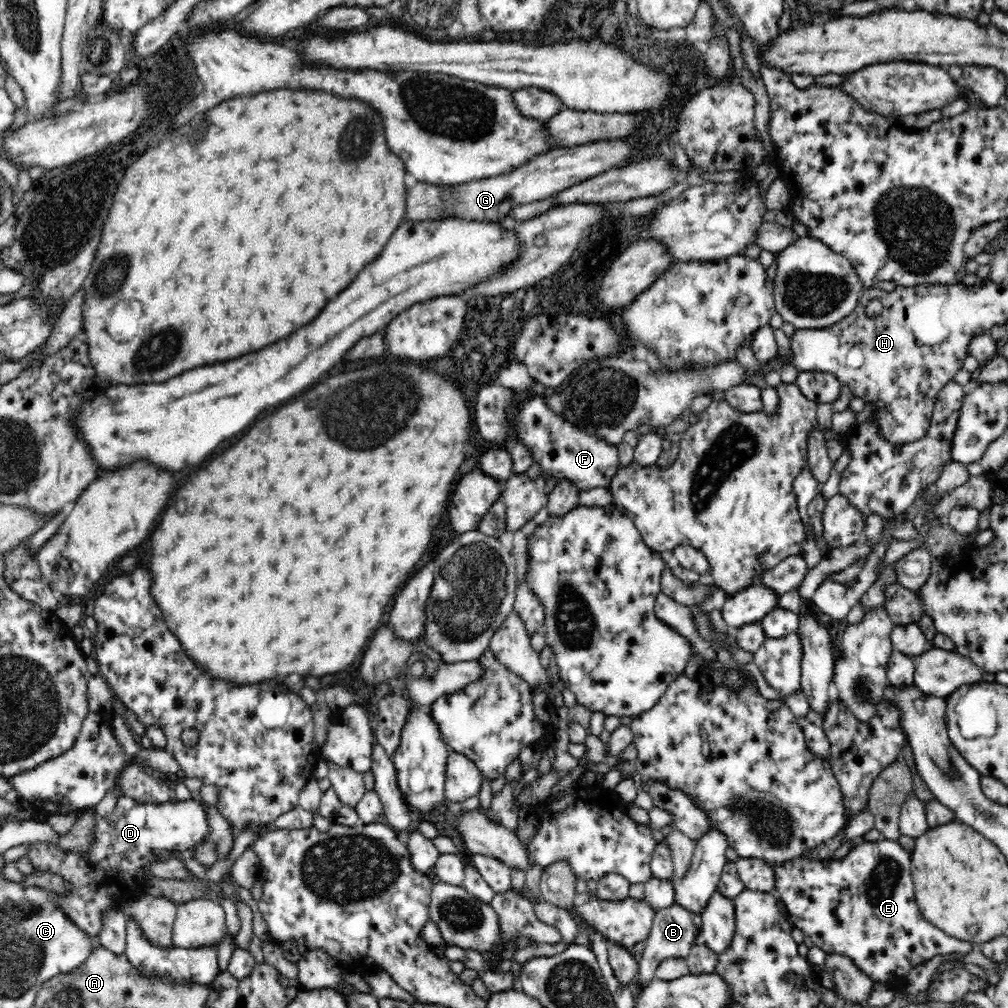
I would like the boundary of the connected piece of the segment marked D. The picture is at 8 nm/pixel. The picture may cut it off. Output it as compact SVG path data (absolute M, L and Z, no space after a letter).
M121 795L112 813L97 816L92 827L94 840L86 850L66 852L53 842L36 842L26 845L24 854L32 865L32 874L50 872L69 883L62 894L44 887L40 889L44 889L66 917L91 939L102 932L105 914L138 894L144 882L152 878L150 867L164 861L158 856L159 852L165 850L172 854L187 850L200 840L206 840L208 835L204 807L192 799L152 805Z

